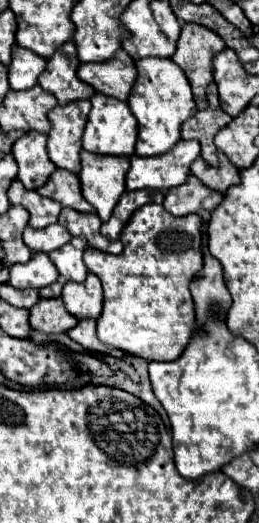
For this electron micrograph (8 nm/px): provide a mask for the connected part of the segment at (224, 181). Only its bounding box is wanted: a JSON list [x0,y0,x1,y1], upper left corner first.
[190,151,238,191]

